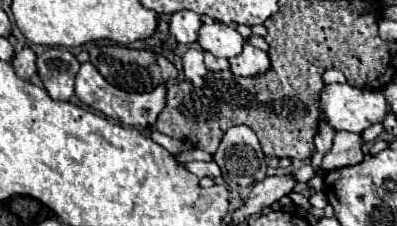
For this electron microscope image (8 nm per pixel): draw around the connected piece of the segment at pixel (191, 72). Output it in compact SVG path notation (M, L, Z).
M189 48L183 56L183 72L185 72L185 78L191 80L195 86L201 86L203 84L203 78L207 74L207 68L203 64L203 54L195 48Z

